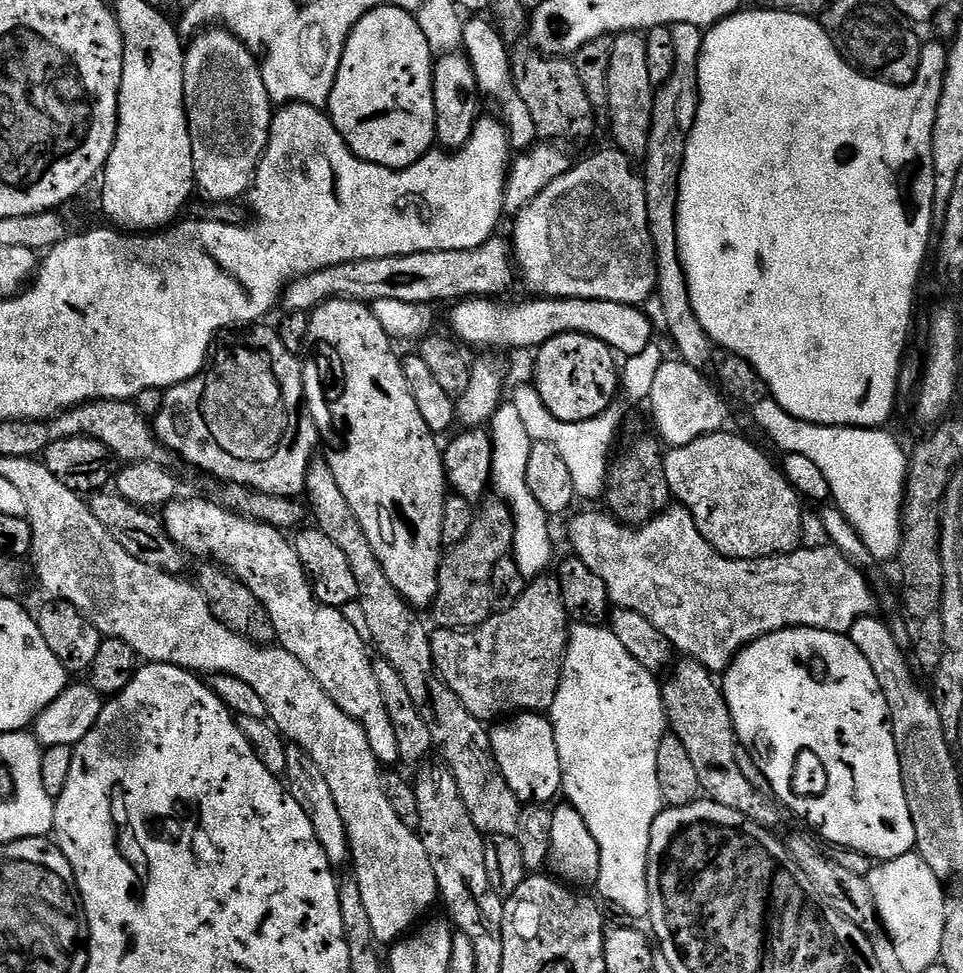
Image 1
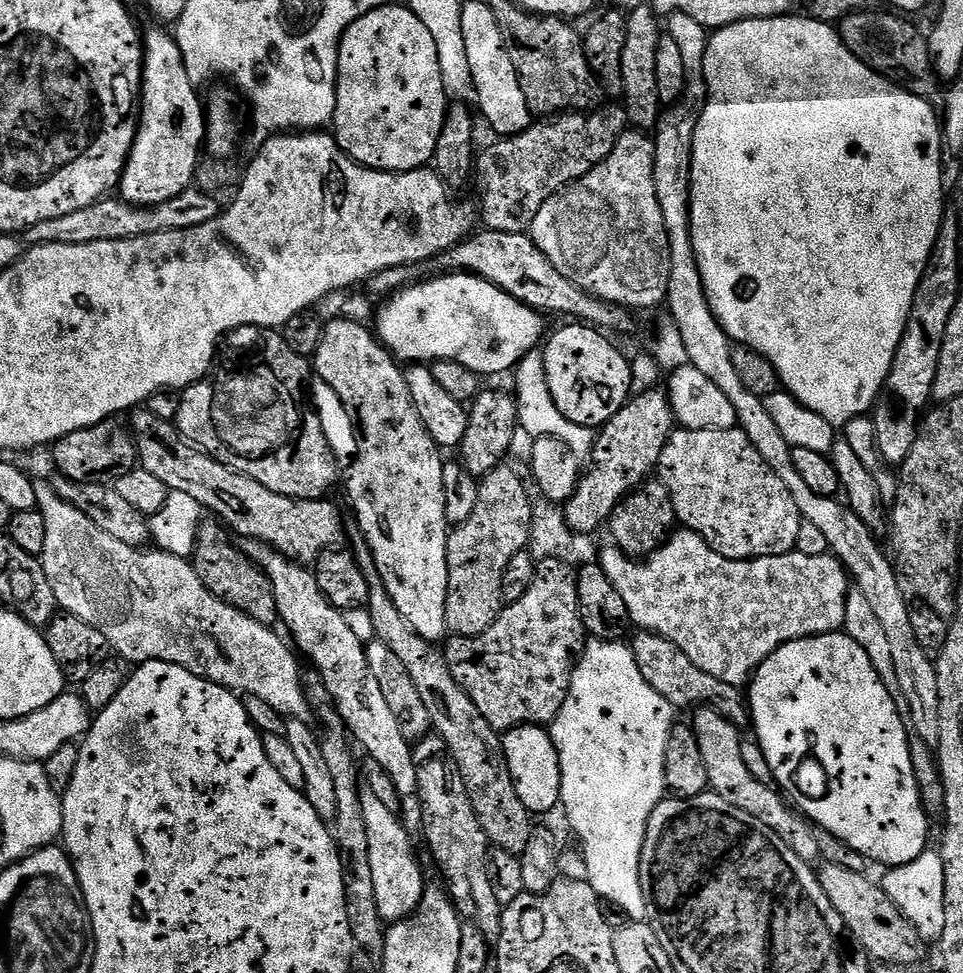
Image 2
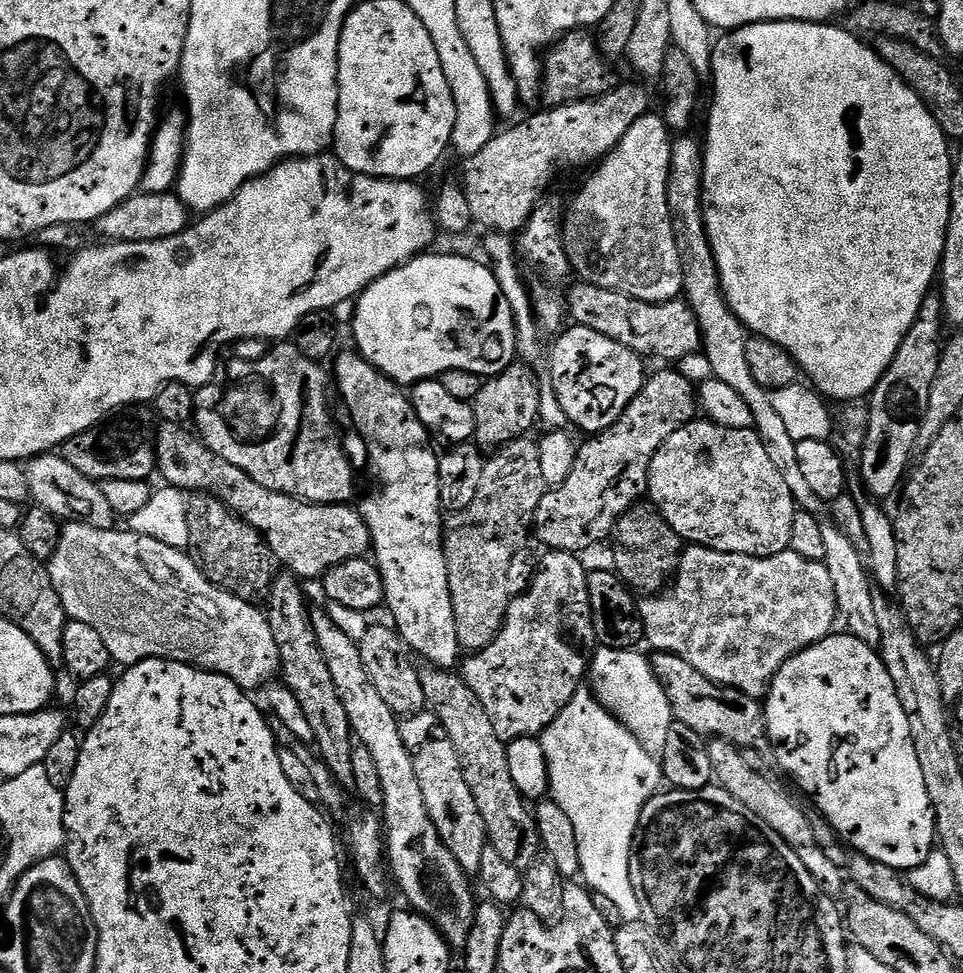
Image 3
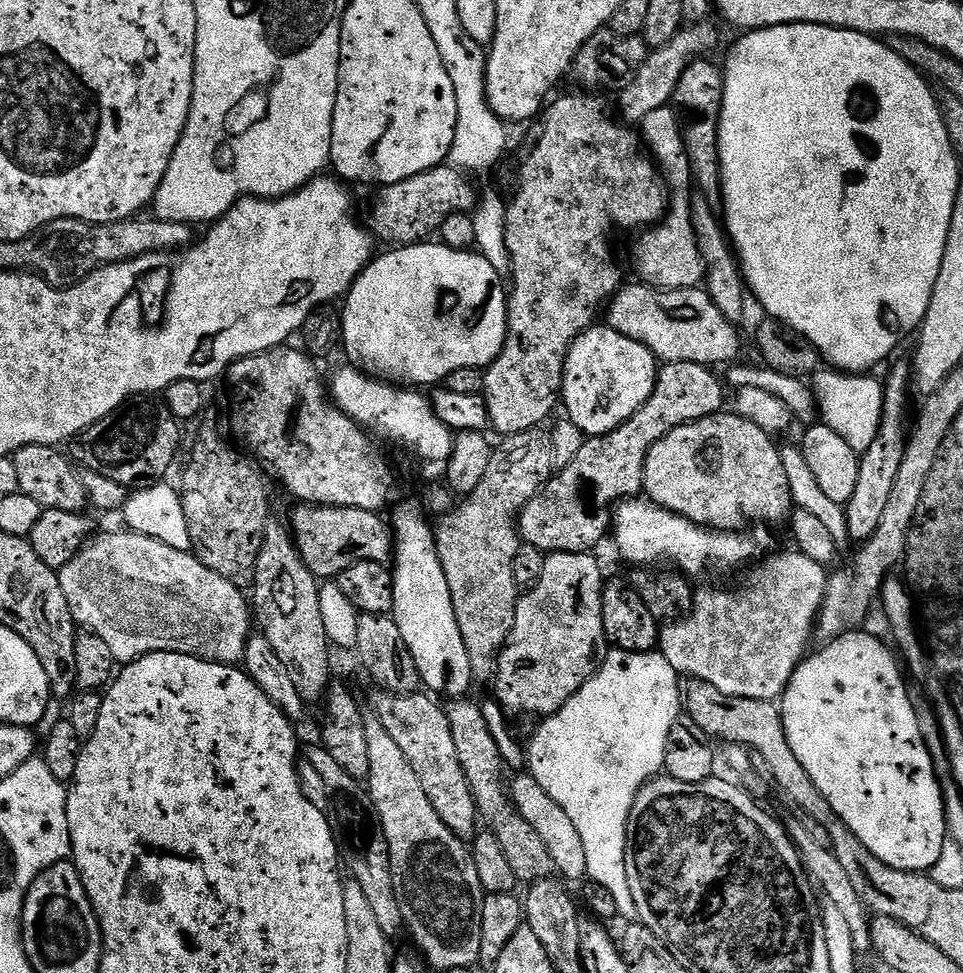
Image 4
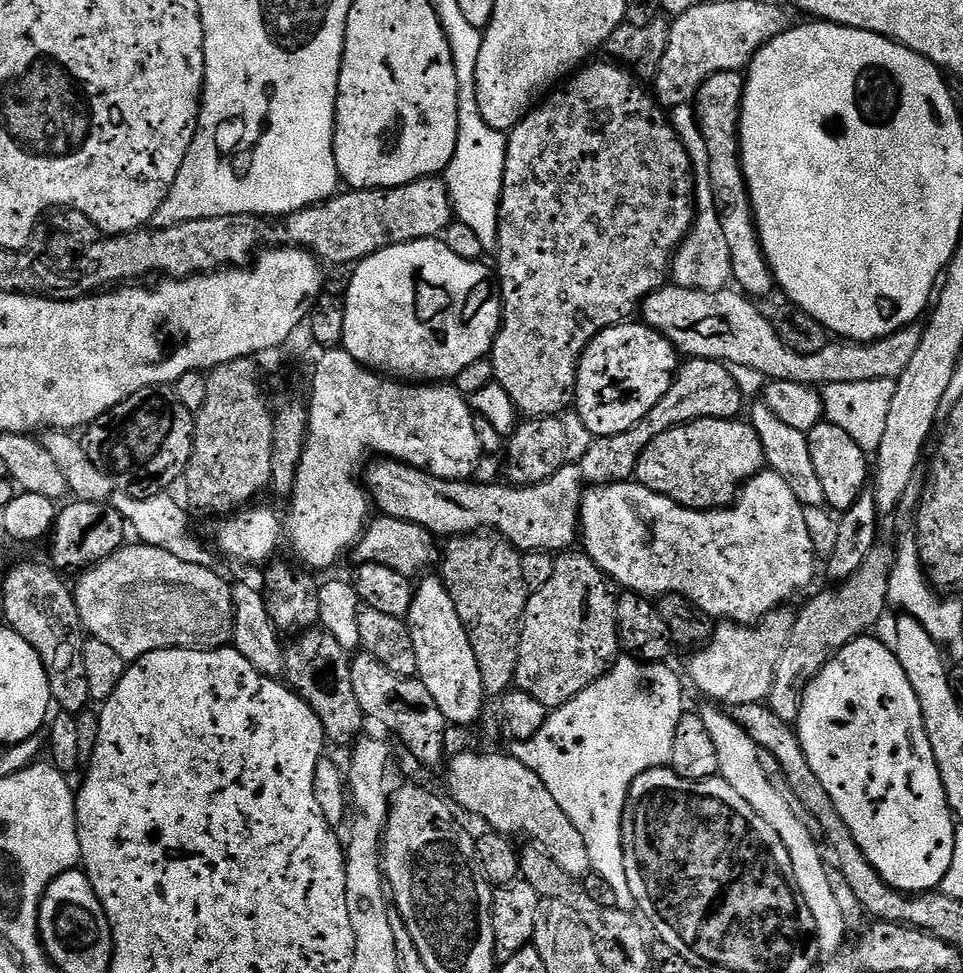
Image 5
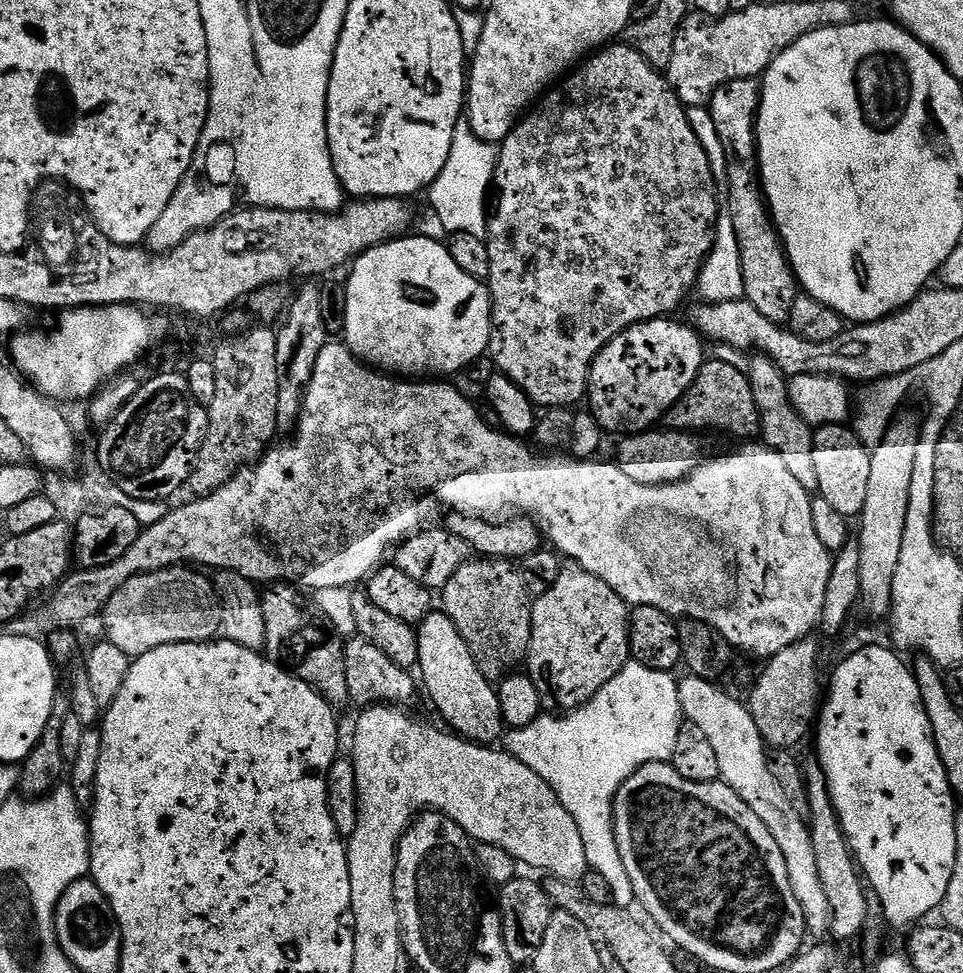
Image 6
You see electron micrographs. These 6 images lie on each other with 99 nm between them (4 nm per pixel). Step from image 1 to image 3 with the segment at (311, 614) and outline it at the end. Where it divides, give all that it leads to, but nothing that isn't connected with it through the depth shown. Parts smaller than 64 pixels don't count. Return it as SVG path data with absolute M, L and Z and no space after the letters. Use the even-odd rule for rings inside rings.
M313 611L312 625L326 658L326 666L330 666L334 686L338 686L342 706L346 706L346 718L350 718L353 737L364 744L366 750L370 750L374 763L378 766L378 778L382 778L386 860L390 865L395 887L400 887L401 894L408 899L407 907L428 919L444 936L450 949L462 950L466 946L466 938L470 938L470 926L474 924L478 897L472 893L469 873L464 872L450 850L446 850L426 810L422 786L418 786L418 774L414 774L412 752L409 745L402 742L400 720L378 695L374 682L370 682L366 666L362 666L359 643L346 638L346 634L342 634L342 630L334 626L327 611Z

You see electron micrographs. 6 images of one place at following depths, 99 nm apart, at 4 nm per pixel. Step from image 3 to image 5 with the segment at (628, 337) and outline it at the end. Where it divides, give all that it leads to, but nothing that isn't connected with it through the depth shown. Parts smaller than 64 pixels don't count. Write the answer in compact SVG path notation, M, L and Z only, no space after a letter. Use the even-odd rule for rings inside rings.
M665 286L644 300L642 320L665 336L677 353L685 357L750 366L750 370L758 370L765 381L798 382L817 390L830 383L869 382L874 379L896 381L902 370L910 366L910 358L914 358L914 350L918 350L920 345L921 329L909 326L881 340L830 342L818 350L818 354L802 354L790 350L778 338L771 319L767 315L764 317L752 304L755 303L743 292L731 287L720 292L703 292Z

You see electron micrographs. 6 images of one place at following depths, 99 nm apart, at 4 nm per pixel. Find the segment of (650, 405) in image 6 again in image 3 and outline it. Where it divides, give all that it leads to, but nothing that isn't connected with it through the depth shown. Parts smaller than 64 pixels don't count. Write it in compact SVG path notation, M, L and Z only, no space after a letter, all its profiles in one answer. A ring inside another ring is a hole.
M568 326L555 340L556 345L550 348L550 383L569 425L577 424L582 431L588 432L584 434L604 432L614 426L638 390L642 390L646 379L645 361L634 350L614 342L614 338L598 334L598 330Z

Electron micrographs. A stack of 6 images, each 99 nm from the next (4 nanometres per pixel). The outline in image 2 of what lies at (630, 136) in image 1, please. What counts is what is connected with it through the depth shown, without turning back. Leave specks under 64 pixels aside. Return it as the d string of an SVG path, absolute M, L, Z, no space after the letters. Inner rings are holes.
M633 8L627 13L626 42L620 51L620 84L624 87L622 107L629 121L637 129L655 129L657 120L662 115L662 105L658 94L658 78L654 78L655 55L658 54L658 38L662 35L662 24L657 13L651 8Z

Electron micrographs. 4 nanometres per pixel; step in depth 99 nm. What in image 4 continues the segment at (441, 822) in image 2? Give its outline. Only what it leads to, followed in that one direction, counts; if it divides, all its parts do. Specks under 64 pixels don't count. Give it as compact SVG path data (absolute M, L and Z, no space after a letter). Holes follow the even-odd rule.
M383 690L375 694L377 696L372 700L376 707L375 719L380 720L386 730L390 730L390 738L398 742L402 754L406 754L410 761L410 766L414 766L414 774L418 774L422 790L426 790L426 798L430 798L430 806L438 810L438 818L442 818L442 822L450 826L459 840L471 841L478 832L478 813L470 782L462 770L458 750L454 747L454 734L450 734L445 705L428 694L396 696L393 692Z

